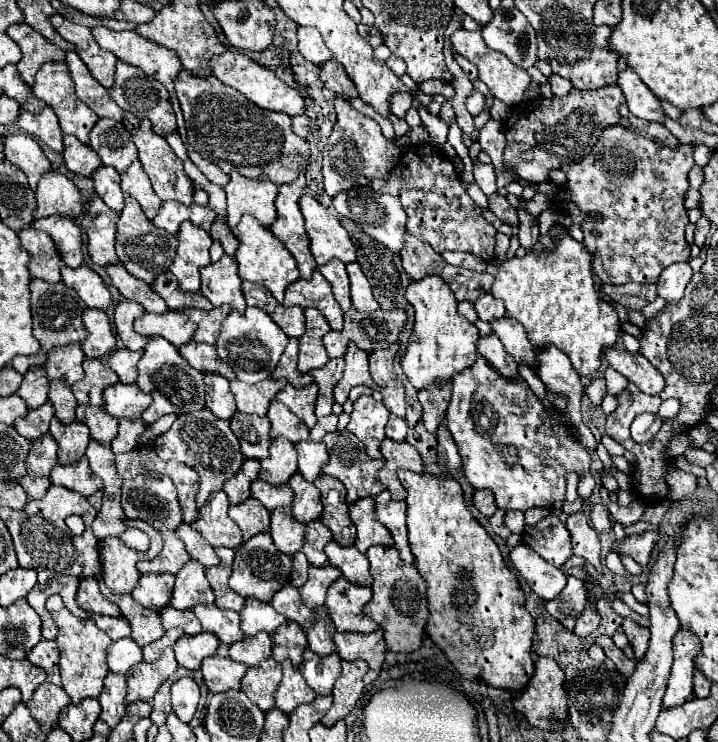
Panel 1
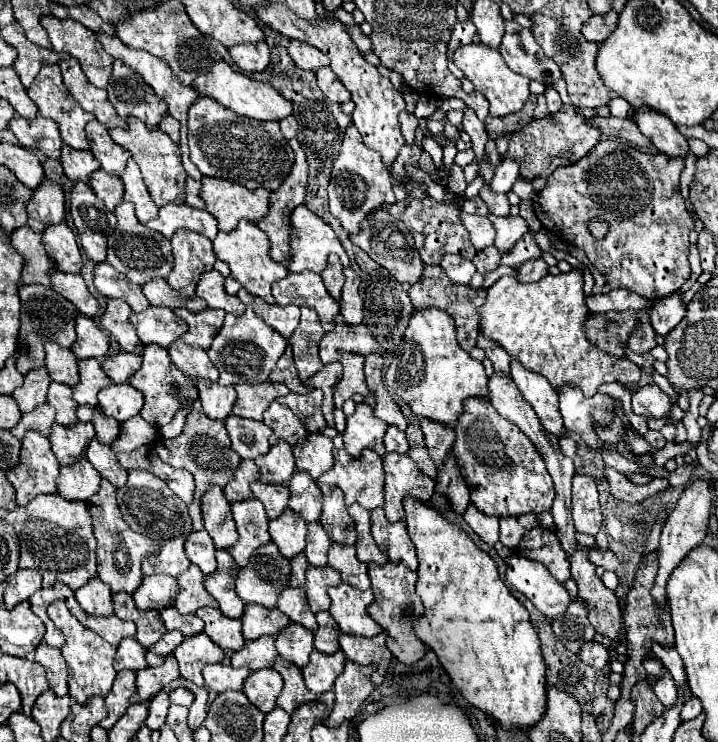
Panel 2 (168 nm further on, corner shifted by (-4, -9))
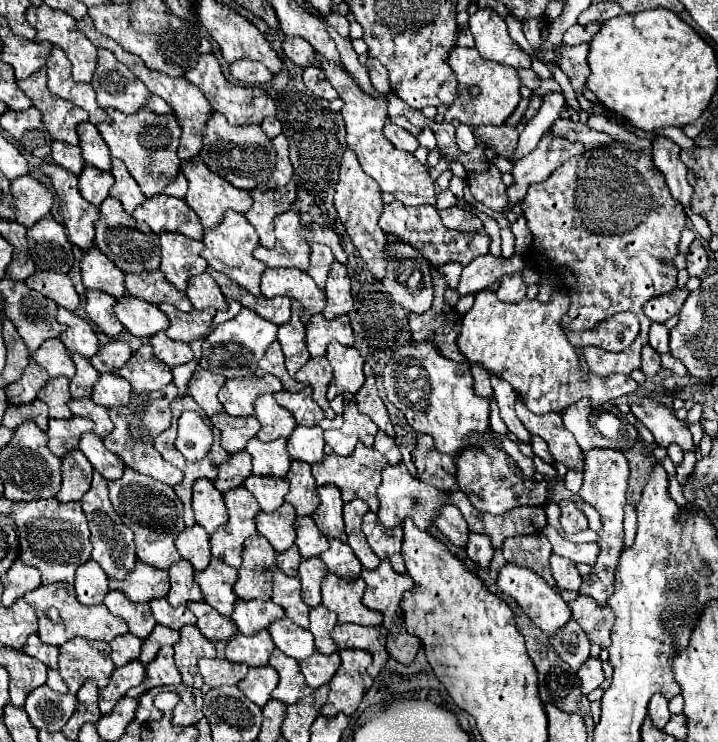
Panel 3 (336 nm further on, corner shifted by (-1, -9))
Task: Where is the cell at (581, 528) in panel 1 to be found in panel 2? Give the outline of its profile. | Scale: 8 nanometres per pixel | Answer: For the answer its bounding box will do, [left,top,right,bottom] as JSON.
[571,547,621,641]

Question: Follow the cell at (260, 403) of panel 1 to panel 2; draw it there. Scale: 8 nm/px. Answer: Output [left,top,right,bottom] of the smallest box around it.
[233,381,289,421]

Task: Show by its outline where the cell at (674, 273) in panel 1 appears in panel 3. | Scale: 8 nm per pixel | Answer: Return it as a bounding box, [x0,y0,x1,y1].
[650,323,668,353]

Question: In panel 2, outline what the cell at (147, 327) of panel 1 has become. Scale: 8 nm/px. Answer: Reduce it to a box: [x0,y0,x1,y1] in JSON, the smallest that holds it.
[129,307,185,349]

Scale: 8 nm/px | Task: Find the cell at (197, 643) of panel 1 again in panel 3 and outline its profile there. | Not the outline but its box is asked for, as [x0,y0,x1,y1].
[174,625,216,689]

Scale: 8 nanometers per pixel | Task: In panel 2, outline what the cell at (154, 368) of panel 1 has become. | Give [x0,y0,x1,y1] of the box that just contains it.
[129,345,197,427]

